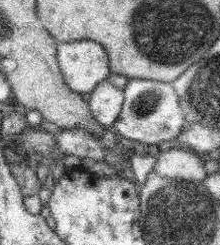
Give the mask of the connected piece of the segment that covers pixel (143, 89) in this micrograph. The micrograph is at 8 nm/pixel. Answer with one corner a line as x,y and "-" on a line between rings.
129,79
122,91
125,97
123,106
119,118
113,123
118,137
127,143
135,141
161,147
166,147
171,140
177,140
186,121
171,82

